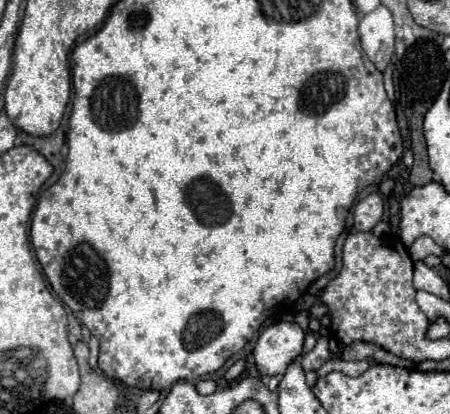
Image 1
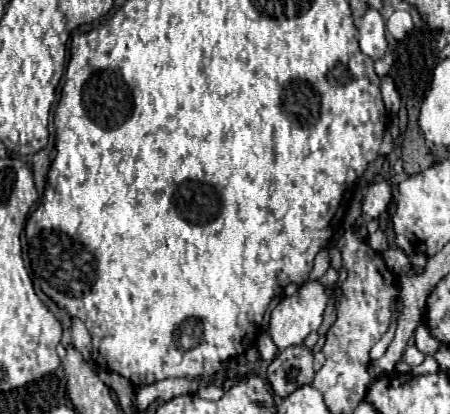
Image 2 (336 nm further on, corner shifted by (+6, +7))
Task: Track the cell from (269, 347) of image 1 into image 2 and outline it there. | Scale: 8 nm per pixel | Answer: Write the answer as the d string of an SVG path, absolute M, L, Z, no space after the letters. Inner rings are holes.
M316 280L300 284L296 294L284 298L270 318L270 336L278 350L302 344L312 330L318 330L326 302L326 288Z

